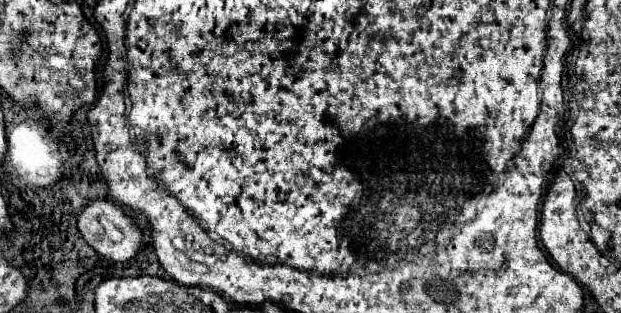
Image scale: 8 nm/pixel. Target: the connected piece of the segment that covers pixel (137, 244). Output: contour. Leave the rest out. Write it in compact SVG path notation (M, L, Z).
M95 200L93 204L89 204L79 216L77 216L77 222L79 222L79 232L81 236L85 238L85 242L97 250L101 256L113 260L113 262L127 262L131 260L139 248L141 248L141 242L143 242L143 234L141 234L141 228L133 222L133 218L129 218L123 208L115 206L113 202L109 200Z

